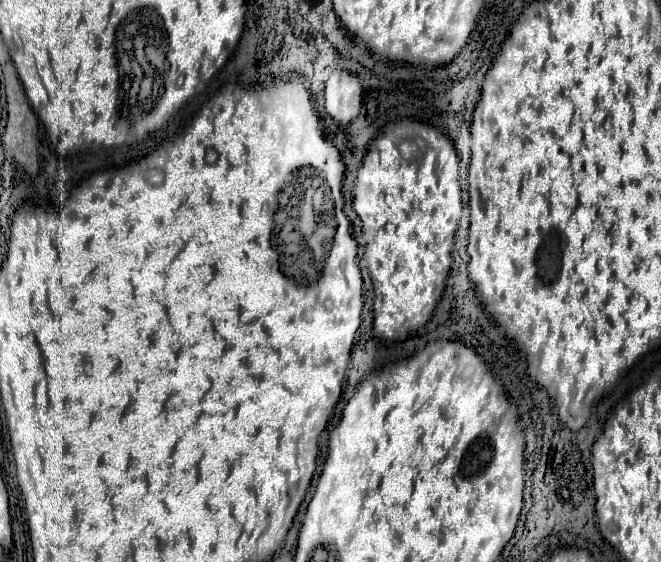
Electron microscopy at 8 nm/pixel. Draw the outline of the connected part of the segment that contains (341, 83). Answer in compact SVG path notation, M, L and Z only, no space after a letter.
M334 71L326 81L326 111L336 123L348 125L360 111L362 105L362 85L358 75L350 71Z

